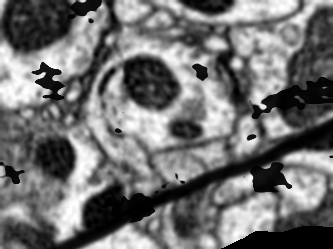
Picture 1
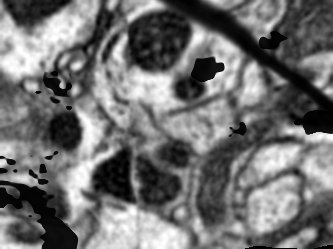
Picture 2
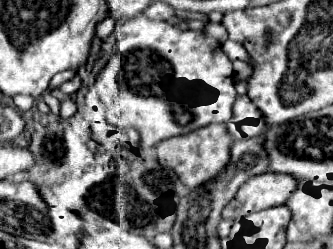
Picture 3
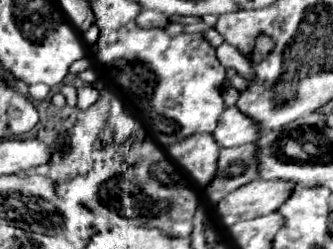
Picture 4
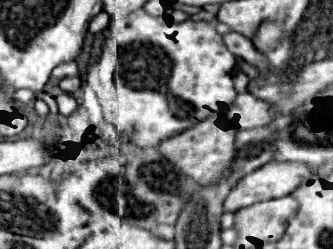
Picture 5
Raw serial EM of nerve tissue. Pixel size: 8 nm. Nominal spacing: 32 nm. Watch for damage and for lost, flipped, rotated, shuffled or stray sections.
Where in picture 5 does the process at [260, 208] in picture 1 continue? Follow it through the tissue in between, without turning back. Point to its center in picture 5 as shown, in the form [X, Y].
[265, 221]

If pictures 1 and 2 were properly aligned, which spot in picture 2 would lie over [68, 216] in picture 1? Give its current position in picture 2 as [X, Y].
[76, 181]

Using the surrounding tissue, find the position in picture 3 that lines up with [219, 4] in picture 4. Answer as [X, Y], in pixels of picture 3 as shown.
[225, 0]

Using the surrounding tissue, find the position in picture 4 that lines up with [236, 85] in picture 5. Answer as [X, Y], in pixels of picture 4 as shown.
[225, 101]

